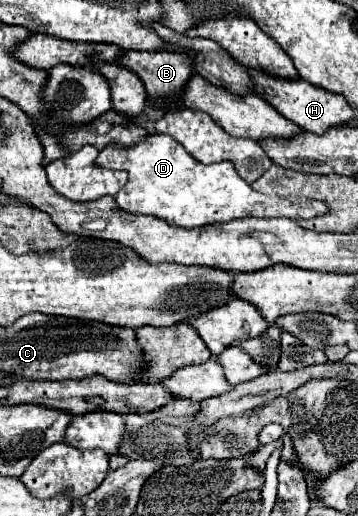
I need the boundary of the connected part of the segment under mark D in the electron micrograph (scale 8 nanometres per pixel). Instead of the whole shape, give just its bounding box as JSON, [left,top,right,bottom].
[97,133,329,229]

